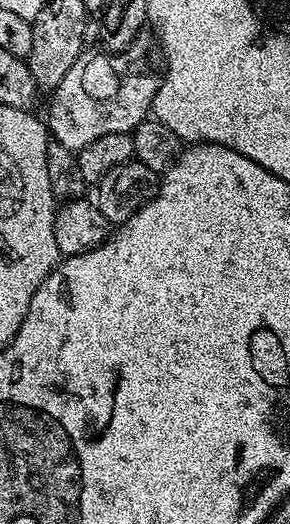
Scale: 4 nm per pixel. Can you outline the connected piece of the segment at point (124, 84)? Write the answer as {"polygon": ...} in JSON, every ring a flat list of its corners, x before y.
{"polygon":[[135,42,125,51,90,50,67,69,67,77,51,92,49,103,47,130,57,143,76,153,107,133,132,133,147,118,161,79,149,64,143,43]]}

